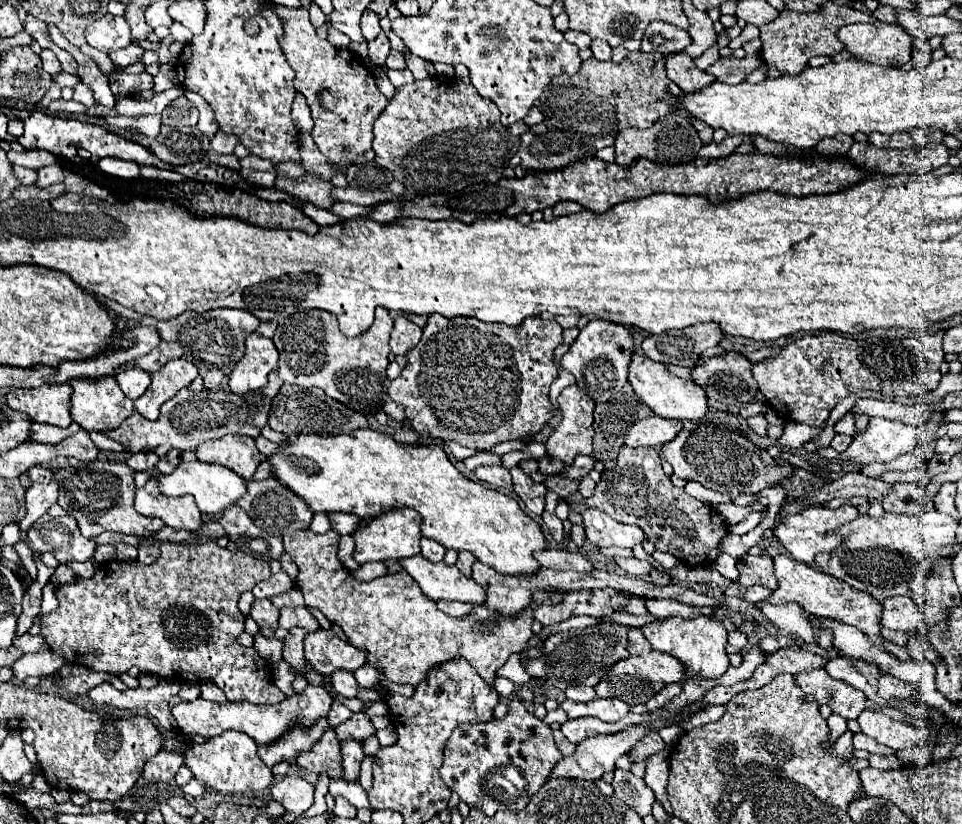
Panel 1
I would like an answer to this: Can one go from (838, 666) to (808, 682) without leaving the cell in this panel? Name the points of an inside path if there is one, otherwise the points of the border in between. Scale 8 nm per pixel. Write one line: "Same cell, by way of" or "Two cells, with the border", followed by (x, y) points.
Two cells, with the border (825, 668), (825, 671), (833, 679), (845, 681), (845, 683), (852, 685), (855, 689), (861, 690), (872, 705)

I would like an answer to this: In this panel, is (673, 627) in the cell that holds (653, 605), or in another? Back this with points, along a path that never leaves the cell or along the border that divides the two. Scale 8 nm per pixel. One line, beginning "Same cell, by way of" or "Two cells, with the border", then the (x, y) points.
Two cells, with the border (658, 620), (668, 619), (670, 616), (680, 616), (681, 619), (688, 620), (697, 618), (698, 616), (710, 616), (710, 618), (715, 617)

